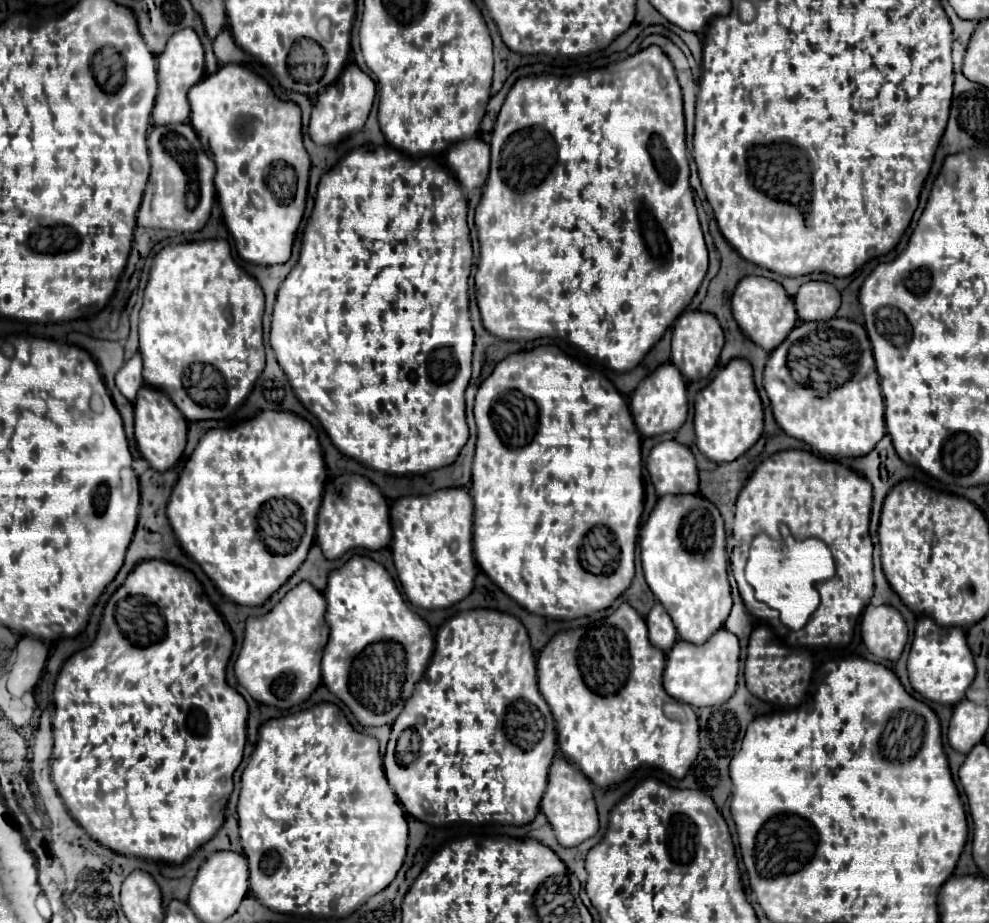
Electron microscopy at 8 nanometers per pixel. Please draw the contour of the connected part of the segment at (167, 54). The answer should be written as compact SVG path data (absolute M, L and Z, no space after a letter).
M183 28L183 32L175 32L167 42L165 52L157 58L157 72L159 72L159 90L153 108L153 122L155 124L177 124L187 122L189 118L189 102L187 92L193 84L203 78L205 62L203 62L203 46L193 28Z

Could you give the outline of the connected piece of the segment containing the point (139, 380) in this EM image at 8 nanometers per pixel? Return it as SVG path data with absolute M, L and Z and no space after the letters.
M135 354L131 360L125 362L125 366L115 374L115 384L121 390L121 394L133 402L137 396L137 390L143 386L143 362L141 362L141 354Z

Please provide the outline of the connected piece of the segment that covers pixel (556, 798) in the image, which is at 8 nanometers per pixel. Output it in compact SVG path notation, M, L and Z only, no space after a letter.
M557 758L551 764L549 786L541 800L541 812L549 818L549 824L553 826L555 836L563 846L577 846L599 830L593 786L587 780L587 776L583 776L583 772L579 772L579 768L575 768L565 758Z

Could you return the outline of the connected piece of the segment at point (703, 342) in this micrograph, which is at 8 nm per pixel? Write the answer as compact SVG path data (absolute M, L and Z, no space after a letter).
M683 312L673 326L673 342L671 342L671 362L683 372L687 380L703 380L717 366L719 352L723 348L723 330L713 314L707 312Z

